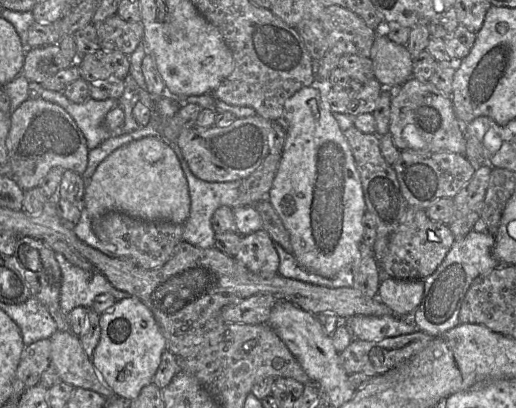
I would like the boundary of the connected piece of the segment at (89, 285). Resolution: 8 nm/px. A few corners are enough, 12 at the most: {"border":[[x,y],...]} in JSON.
{"border":[[55,253],[62,273],[60,306],[91,309],[95,298],[131,297],[99,271],[86,271]]}

